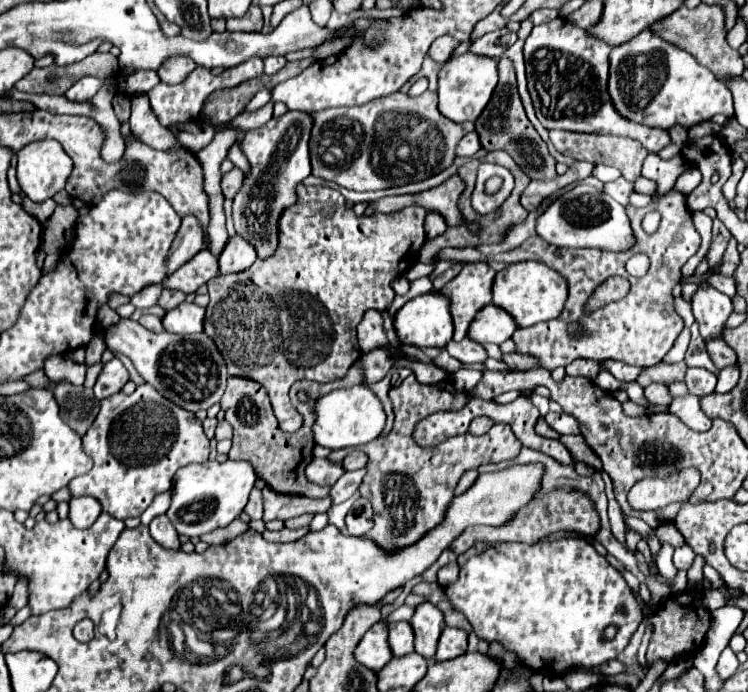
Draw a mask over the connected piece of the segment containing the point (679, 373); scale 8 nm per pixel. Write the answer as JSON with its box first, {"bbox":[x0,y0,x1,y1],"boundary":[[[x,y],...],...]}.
{"bbox":[638,361,687,388],"boundary":[[[680,361],[675,364],[658,363],[654,365],[654,367],[650,367],[650,369],[644,369],[640,375],[638,375],[638,383],[642,385],[643,388],[648,387],[654,381],[658,381],[658,383],[666,383],[666,385],[670,385],[670,383],[674,383],[674,381],[684,382],[685,374],[687,370],[687,365],[684,361]]]}

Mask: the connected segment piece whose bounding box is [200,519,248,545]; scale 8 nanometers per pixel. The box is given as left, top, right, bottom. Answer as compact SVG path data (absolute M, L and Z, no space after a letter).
M236 519L232 525L224 527L224 529L218 529L218 531L214 531L214 533L202 535L200 539L206 541L208 545L220 545L220 543L228 543L228 541L236 539L236 537L238 537L240 533L244 533L244 531L248 531L248 525L242 523L240 519Z

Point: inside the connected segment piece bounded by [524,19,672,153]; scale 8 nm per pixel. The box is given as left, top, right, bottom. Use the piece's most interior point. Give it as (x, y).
(577, 101)

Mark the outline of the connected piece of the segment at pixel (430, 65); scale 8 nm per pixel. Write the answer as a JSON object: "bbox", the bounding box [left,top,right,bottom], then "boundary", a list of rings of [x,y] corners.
{"bbox":[414,57,442,91],"boundary":[[[426,57],[424,59],[424,65],[422,65],[422,69],[420,69],[420,73],[414,77],[414,81],[418,79],[418,77],[428,77],[428,81],[430,81],[430,91],[436,91],[438,89],[438,69],[442,69],[442,65],[438,65],[436,61],[432,61],[430,57]]]}

